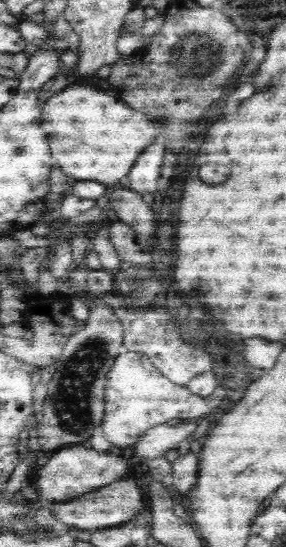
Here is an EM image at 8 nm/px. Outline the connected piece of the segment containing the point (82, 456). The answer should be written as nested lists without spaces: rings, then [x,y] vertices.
[[[70,445],[53,453],[47,464],[41,465],[37,472],[35,488],[43,498],[53,502],[68,502],[76,497],[93,492],[95,488],[107,486],[119,478],[123,478],[127,466],[121,458],[111,456],[115,452],[97,452],[91,448]]]

